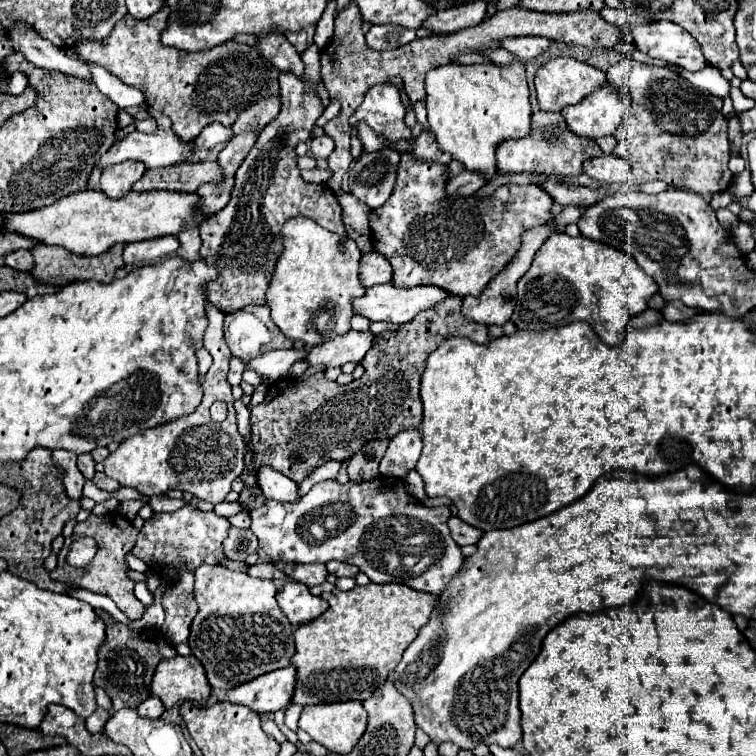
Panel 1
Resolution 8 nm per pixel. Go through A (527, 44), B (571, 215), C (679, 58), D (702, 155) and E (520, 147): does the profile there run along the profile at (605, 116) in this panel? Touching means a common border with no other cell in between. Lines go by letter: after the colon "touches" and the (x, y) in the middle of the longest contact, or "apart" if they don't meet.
A: apart
B: apart
C: apart
D: touches (628, 103)
E: touches (572, 131)

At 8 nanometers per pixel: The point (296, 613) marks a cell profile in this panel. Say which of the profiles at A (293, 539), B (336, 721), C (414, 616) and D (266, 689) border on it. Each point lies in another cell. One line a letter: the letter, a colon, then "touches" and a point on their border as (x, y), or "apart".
A: apart
B: apart
C: touches (320, 615)
D: apart

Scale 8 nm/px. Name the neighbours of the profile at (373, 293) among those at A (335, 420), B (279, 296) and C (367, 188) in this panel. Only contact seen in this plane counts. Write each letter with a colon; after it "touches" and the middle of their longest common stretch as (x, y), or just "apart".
A: touches (424, 310)
B: touches (356, 297)
C: apart

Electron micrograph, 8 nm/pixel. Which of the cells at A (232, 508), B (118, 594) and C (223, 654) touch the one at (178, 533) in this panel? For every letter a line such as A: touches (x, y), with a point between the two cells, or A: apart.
A: touches (219, 515)
B: touches (135, 541)
C: touches (205, 563)

